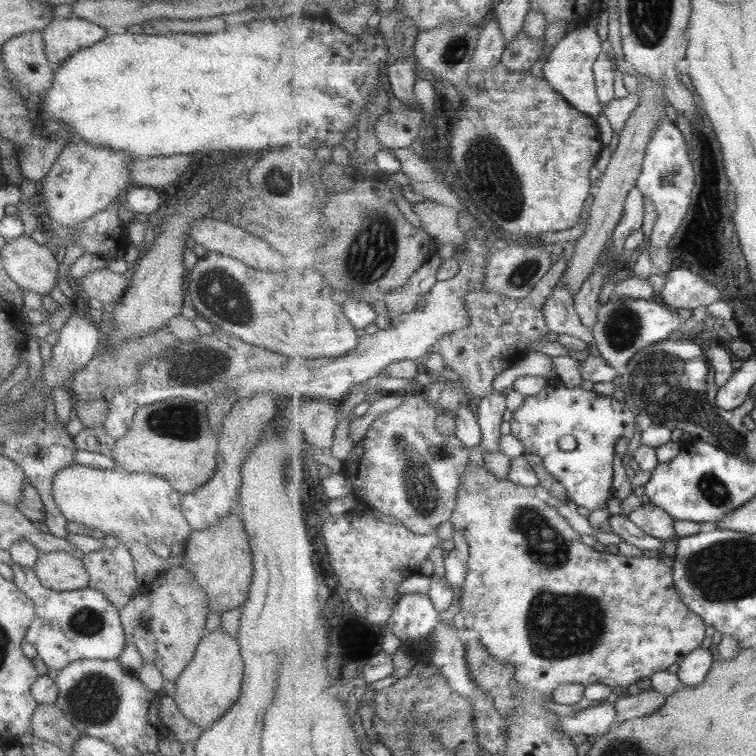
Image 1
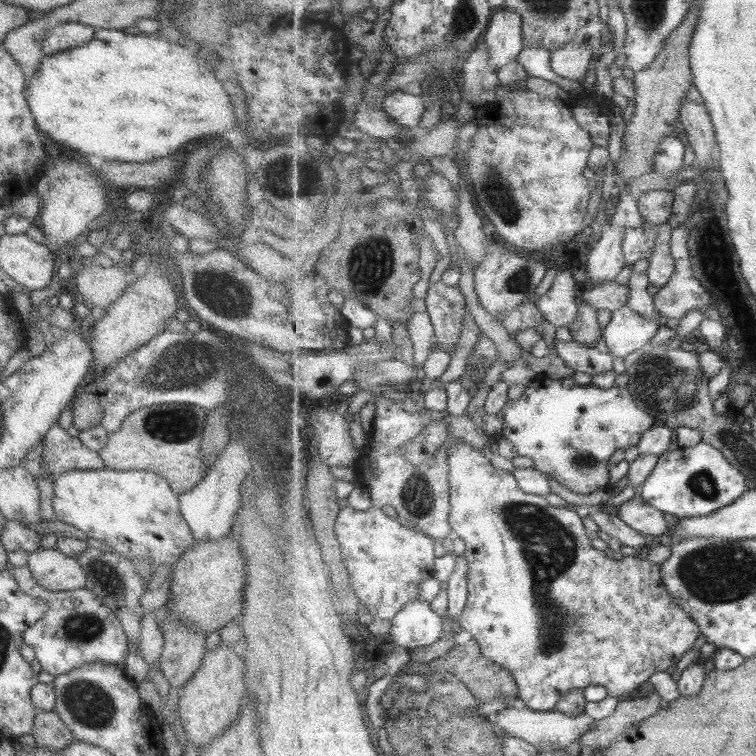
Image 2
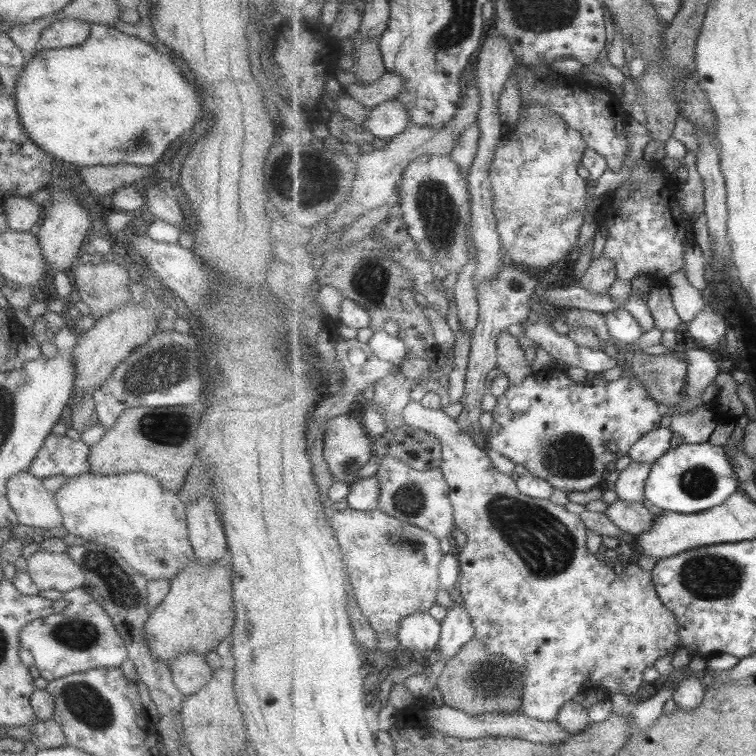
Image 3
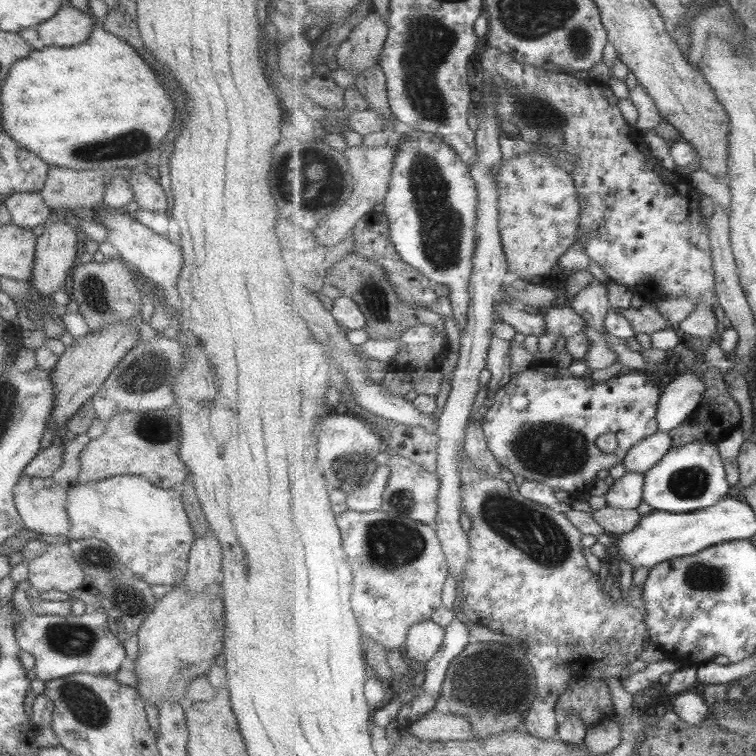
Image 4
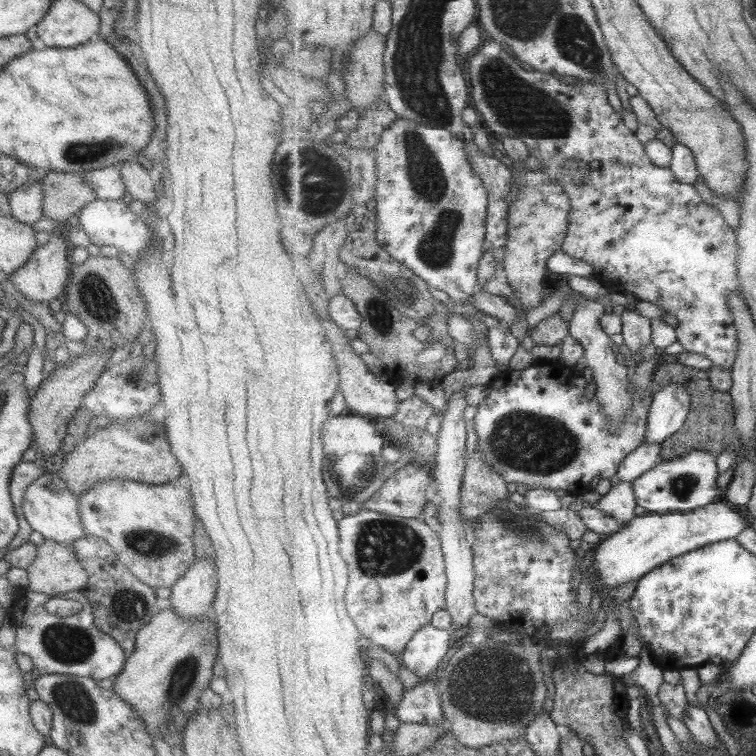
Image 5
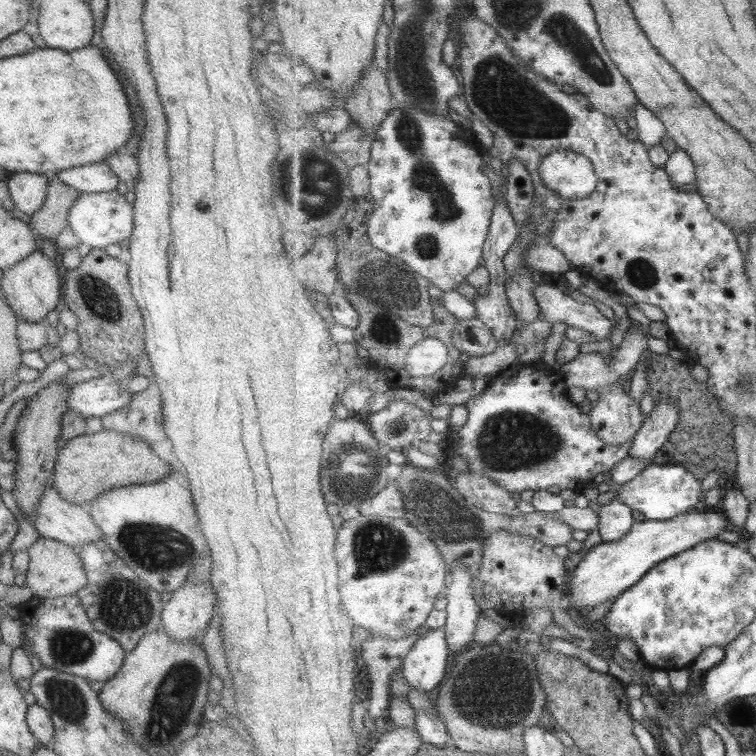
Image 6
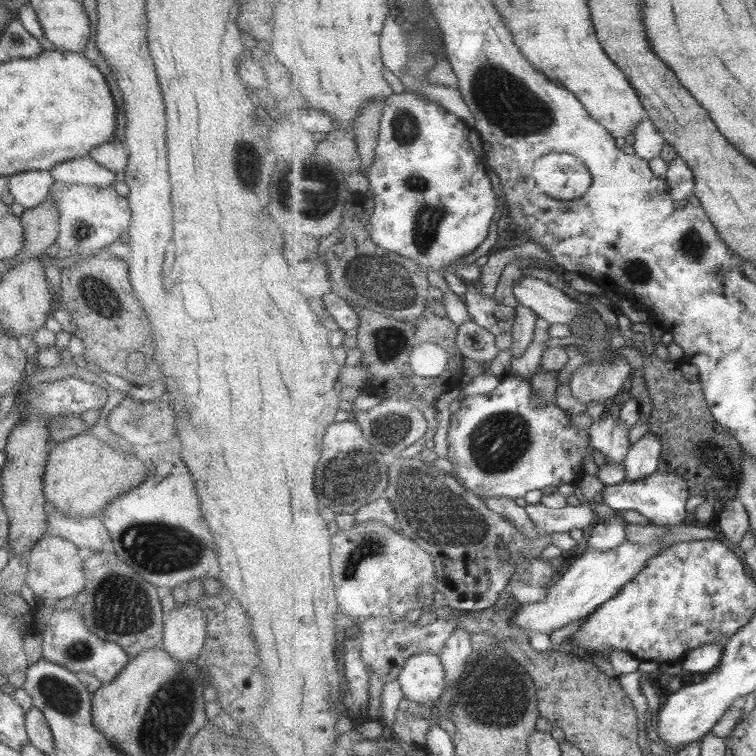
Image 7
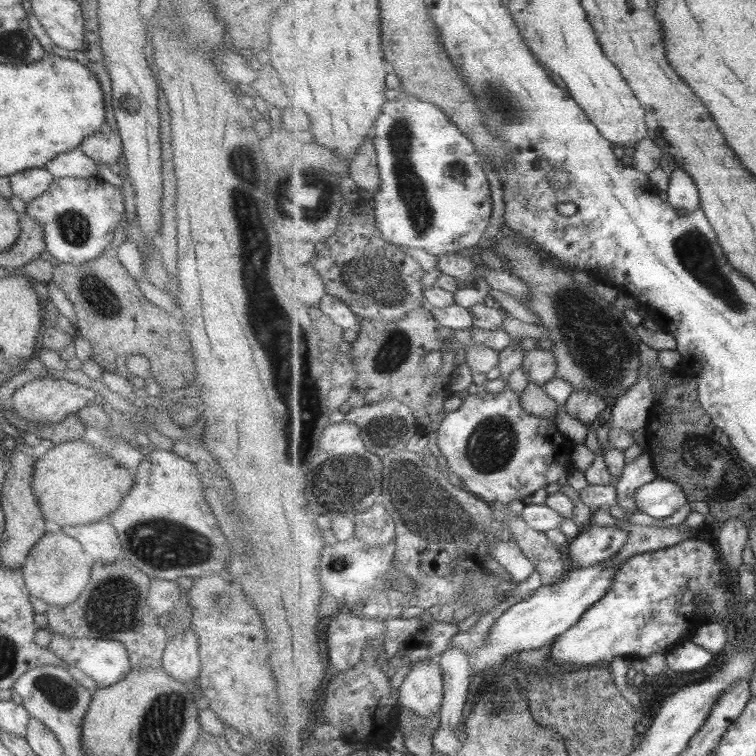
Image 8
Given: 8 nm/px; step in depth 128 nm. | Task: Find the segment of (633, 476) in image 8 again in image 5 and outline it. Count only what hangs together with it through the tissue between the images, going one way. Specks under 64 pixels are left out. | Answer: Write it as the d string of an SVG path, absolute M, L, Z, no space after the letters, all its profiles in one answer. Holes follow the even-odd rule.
M684 384L658 387L652 403L645 443L662 444L684 427L693 403Z

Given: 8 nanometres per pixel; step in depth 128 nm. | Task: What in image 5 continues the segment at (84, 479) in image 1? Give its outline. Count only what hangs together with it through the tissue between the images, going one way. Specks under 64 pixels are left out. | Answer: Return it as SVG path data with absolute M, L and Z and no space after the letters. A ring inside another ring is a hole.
M113 478L96 482L77 498L81 524L86 534L107 541L119 562L135 578L149 585L153 590L170 589L170 586L179 580L195 561L191 538L193 538L196 515L190 492L184 487L175 488L175 486L180 486L177 479L151 486L143 482Z

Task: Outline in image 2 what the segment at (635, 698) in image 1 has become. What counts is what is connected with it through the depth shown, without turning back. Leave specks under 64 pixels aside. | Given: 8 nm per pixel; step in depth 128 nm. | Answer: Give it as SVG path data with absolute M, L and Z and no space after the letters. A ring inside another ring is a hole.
M657 692L639 699L621 701L611 716L591 725L591 732L580 739L581 745L590 746L594 751L607 749L611 743L619 741L622 734L630 728L657 714L663 705L664 702Z

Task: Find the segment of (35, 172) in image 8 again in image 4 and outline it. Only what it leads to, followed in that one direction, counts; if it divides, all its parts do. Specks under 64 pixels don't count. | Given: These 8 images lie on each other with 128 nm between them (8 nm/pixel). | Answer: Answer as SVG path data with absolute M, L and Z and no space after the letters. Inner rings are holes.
M38 192L10 194L3 204L10 212L11 222L17 226L31 229L37 224L46 225L50 208L41 200Z

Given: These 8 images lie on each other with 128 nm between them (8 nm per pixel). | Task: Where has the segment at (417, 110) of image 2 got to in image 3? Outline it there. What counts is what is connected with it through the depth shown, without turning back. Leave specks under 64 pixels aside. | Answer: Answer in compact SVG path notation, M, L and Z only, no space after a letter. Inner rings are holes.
M396 99L373 107L363 128L376 139L390 140L395 135L403 134L411 124L411 117L406 106Z

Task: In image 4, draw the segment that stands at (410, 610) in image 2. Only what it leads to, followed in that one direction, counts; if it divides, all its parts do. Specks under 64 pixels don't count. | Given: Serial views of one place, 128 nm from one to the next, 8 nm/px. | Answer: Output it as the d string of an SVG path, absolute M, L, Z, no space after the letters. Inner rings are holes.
M433 620L413 626L404 647L407 660L419 661L427 666L442 649L445 638L446 630Z

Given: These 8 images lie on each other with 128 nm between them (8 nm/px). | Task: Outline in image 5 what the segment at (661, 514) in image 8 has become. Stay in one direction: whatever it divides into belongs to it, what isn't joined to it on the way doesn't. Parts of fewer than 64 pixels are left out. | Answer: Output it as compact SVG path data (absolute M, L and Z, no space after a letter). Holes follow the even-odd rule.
M693 450L681 458L659 462L633 483L633 492L639 506L648 513L684 513L722 501L725 489L717 489L717 462L706 450Z

